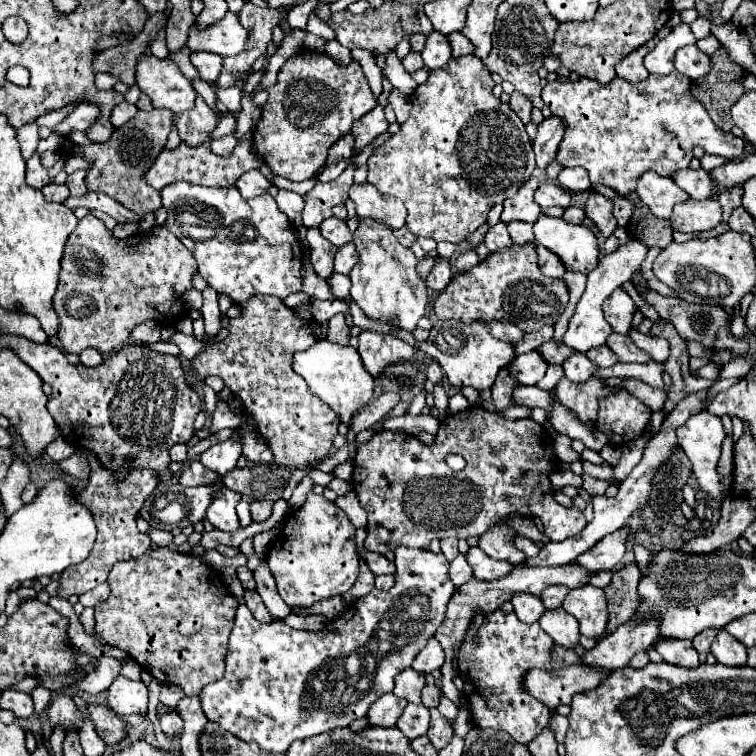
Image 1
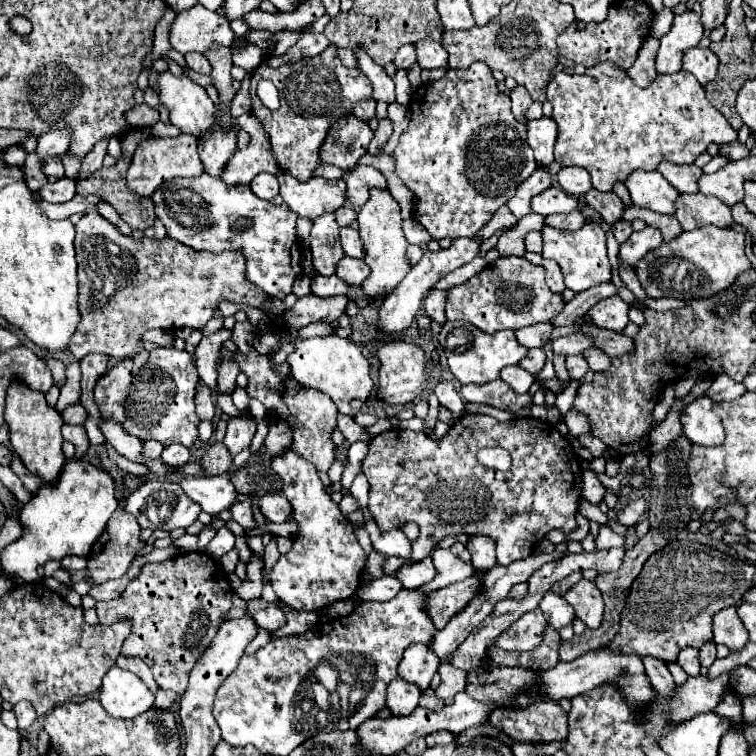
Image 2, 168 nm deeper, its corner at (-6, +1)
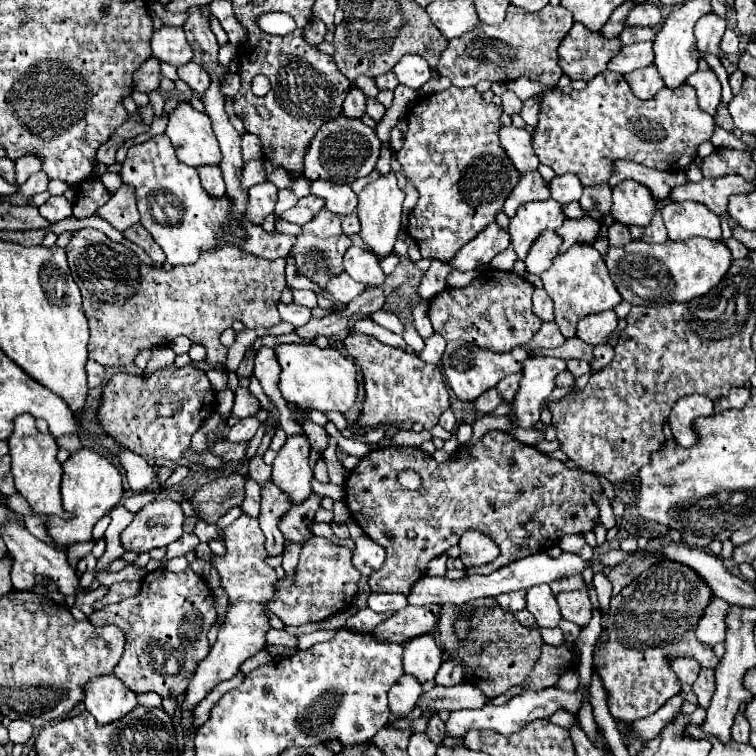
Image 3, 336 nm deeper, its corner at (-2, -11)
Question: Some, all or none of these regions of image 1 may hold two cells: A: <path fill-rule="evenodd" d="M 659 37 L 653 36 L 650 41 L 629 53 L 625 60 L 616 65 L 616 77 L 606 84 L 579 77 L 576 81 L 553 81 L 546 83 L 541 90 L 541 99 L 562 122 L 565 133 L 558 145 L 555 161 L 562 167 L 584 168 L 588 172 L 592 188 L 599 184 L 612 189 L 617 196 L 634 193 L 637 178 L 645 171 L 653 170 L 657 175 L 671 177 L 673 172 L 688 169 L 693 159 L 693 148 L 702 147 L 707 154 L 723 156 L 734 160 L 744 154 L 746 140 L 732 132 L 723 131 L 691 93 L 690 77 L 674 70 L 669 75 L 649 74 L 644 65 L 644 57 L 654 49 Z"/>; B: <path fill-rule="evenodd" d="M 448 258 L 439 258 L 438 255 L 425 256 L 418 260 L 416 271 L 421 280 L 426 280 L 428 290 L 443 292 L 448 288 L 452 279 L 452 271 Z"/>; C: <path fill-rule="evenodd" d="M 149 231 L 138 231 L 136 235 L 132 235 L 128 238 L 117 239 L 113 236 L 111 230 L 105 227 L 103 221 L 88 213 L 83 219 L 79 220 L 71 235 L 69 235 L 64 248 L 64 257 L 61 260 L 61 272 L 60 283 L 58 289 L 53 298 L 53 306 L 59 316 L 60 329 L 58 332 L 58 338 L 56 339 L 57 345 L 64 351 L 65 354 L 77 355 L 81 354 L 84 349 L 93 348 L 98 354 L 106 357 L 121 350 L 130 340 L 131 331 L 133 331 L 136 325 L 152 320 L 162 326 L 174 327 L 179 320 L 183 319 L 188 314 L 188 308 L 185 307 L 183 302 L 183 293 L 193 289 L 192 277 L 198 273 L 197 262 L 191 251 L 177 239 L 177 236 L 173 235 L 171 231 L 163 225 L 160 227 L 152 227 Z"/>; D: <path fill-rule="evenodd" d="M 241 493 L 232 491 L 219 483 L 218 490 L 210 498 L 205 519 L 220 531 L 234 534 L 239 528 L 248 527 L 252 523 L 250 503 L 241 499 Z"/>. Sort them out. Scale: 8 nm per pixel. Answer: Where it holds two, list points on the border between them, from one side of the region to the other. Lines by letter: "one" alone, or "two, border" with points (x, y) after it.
A: two, border (649, 74), (643, 80), (636, 82), (629, 82), (618, 75), (616, 76)
B: two, border (440, 258), (429, 273), (429, 276), (425, 279)
C: one
D: two, border (242, 500), (235, 507), (237, 523), (240, 527)

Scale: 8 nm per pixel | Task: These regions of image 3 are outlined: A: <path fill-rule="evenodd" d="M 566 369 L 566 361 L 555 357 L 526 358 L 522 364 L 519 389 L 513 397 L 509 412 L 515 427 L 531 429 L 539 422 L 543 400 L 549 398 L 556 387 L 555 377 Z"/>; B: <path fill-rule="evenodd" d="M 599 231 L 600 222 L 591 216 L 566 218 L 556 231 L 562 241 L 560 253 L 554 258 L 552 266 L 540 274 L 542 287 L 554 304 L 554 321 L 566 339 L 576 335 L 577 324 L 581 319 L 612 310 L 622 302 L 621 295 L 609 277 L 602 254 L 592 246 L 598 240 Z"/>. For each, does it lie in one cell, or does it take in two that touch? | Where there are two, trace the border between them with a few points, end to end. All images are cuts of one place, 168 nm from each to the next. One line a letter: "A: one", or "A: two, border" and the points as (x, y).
A: one
B: two, border (591, 245), (584, 242), (574, 243), (564, 252), (559, 253)

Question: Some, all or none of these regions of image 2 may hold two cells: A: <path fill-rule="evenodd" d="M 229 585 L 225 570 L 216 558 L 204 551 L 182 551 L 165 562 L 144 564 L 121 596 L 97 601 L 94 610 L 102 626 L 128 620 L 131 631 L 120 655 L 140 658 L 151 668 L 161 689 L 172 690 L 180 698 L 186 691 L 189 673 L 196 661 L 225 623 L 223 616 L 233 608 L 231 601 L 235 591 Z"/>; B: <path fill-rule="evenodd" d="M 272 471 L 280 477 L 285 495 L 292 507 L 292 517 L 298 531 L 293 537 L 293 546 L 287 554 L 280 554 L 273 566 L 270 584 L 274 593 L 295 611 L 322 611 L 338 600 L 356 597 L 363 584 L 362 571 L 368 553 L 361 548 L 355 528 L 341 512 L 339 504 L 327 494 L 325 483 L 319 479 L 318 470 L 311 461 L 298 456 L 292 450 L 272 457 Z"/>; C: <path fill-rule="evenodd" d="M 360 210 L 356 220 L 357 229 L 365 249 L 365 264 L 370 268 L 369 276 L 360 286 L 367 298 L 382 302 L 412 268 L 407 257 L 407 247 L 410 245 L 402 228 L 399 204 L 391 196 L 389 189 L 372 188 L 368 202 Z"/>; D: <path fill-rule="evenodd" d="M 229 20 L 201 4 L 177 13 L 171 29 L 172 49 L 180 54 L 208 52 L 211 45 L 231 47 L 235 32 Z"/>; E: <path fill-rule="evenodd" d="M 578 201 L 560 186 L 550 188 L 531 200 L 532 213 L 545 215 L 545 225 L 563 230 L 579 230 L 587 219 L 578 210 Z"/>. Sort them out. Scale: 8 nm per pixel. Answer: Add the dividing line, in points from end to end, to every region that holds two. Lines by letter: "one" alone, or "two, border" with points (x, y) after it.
A: one
B: one
C: one
D: one
E: two, border (577, 209), (567, 213), (551, 213), (546, 216)

